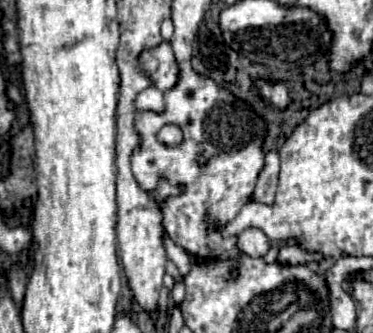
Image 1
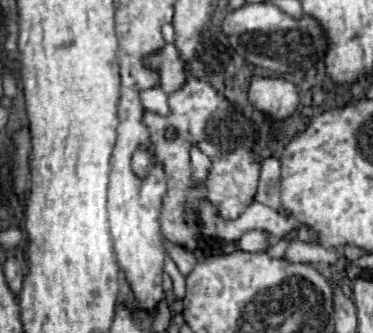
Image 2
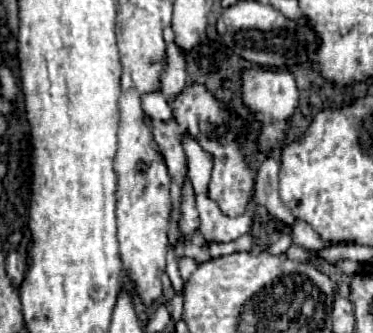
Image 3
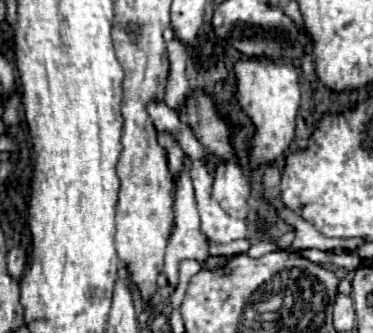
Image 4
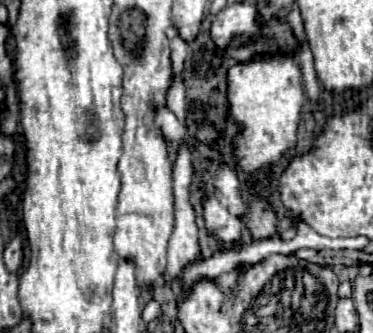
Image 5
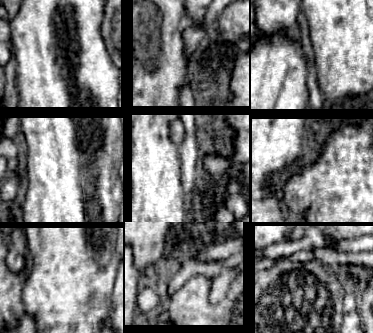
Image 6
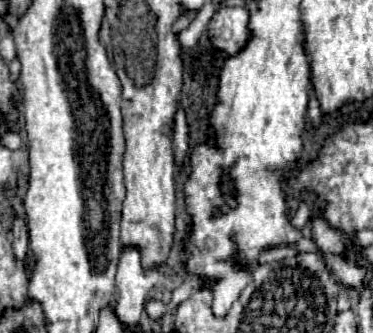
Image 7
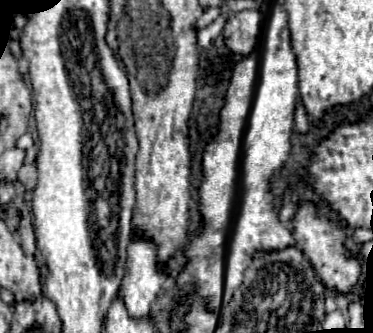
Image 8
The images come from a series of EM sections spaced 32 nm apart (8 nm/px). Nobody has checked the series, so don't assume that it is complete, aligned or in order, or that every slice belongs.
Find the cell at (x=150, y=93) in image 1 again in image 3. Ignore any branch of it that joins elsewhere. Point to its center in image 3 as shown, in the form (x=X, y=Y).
(x=154, y=104)

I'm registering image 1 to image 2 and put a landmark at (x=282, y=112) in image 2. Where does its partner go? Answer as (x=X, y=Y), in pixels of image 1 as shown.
(x=283, y=109)

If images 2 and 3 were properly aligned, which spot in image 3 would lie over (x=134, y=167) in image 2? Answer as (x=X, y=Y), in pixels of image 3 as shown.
(x=137, y=172)

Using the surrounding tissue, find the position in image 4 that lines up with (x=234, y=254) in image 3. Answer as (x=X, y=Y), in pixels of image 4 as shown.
(x=236, y=254)

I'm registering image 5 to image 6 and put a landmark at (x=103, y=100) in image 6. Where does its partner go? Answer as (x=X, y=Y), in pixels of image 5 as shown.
(x=106, y=105)

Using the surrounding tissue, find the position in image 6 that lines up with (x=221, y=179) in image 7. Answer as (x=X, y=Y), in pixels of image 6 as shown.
(x=228, y=183)

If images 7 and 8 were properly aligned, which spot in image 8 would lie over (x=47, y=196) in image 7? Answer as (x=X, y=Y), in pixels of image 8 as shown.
(x=53, y=197)

